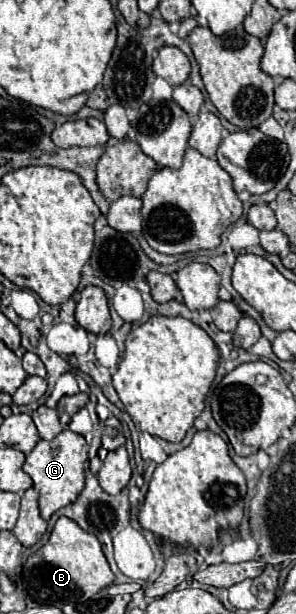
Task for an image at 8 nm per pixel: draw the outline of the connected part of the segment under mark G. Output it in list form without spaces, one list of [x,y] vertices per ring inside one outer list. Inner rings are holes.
[[[61,431],[51,441],[39,441],[35,449],[27,455],[23,463],[23,471],[31,475],[33,487],[39,491],[39,509],[41,517],[49,519],[57,509],[71,505],[75,497],[83,491],[83,479],[85,479],[85,465],[87,465],[87,451],[89,445],[83,439],[83,435],[73,431]]]

